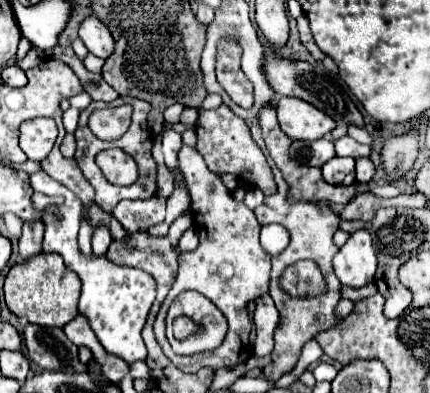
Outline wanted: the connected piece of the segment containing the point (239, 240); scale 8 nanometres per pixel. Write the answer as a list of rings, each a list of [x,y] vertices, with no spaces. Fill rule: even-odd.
[[[182,145],[182,149],[178,151],[178,167],[184,173],[184,181],[190,189],[190,197],[192,197],[192,215],[194,215],[194,227],[200,235],[200,245],[192,251],[192,253],[180,253],[178,255],[178,277],[168,293],[168,297],[164,299],[160,313],[156,317],[154,323],[154,333],[156,339],[162,347],[162,351],[170,357],[170,361],[176,363],[178,369],[186,371],[186,373],[196,373],[200,367],[208,367],[212,371],[218,369],[234,369],[236,365],[244,363],[250,357],[250,331],[252,331],[252,323],[250,323],[250,315],[248,315],[248,301],[254,297],[262,297],[268,293],[268,285],[270,285],[270,255],[262,249],[258,235],[260,235],[260,223],[256,221],[254,213],[242,203],[236,201],[232,197],[232,191],[226,189],[226,185],[222,183],[222,179],[212,173],[202,155],[188,147]],[[180,291],[198,291],[204,297],[208,297],[228,319],[230,331],[224,339],[224,343],[216,349],[216,351],[208,351],[208,353],[198,353],[192,357],[178,357],[168,339],[166,339],[166,313],[170,303],[178,297]]]

